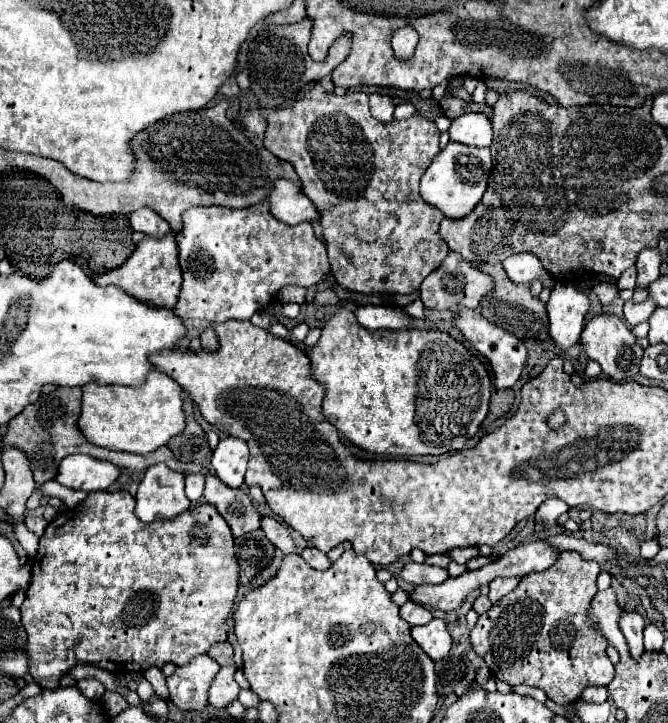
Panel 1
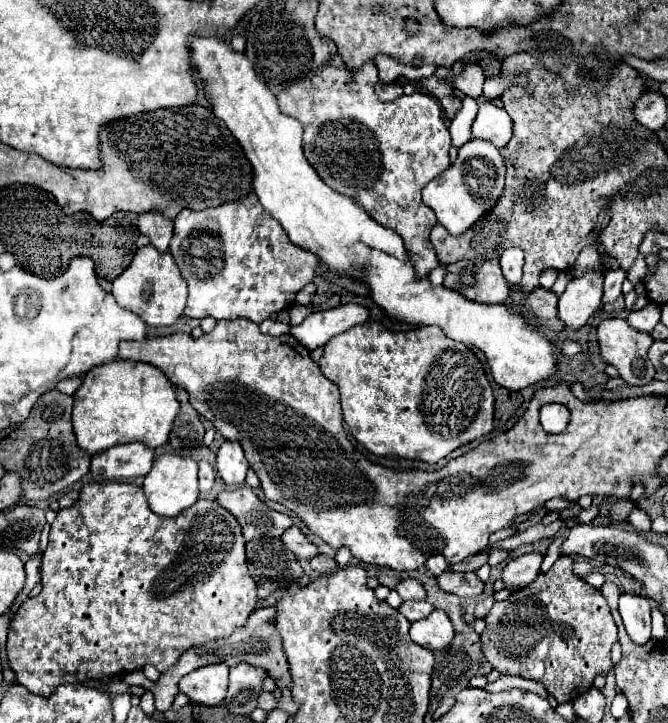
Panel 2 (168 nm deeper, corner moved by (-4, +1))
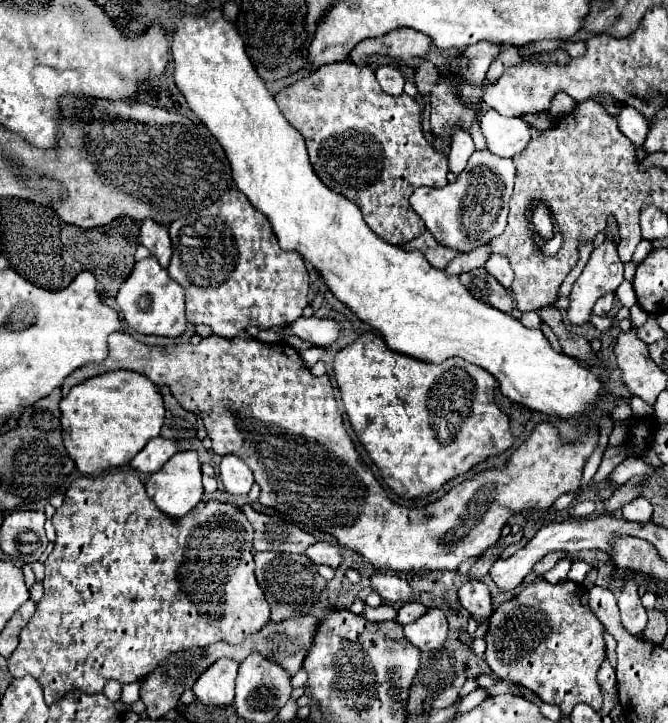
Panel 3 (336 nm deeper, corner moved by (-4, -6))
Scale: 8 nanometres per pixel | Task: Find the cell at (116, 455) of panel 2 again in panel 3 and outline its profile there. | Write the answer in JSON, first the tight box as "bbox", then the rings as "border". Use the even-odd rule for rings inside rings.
{"bbox":[131,438,179,474],"border":[[[153,438],[133,460],[131,460],[131,468],[141,472],[141,474],[153,474],[157,472],[175,452],[179,450],[175,440],[167,440],[167,438]]]}

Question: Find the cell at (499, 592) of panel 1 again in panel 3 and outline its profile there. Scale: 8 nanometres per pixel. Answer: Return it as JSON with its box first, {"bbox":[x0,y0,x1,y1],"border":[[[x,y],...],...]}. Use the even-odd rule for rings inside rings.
{"bbox":[533,550,567,576],"border":[[[557,550],[557,552],[551,552],[551,554],[545,554],[537,564],[535,564],[535,568],[533,568],[533,572],[537,572],[537,576],[543,576],[543,572],[547,572],[547,570],[551,570],[561,558],[567,558],[567,552],[563,552],[563,550]]]}

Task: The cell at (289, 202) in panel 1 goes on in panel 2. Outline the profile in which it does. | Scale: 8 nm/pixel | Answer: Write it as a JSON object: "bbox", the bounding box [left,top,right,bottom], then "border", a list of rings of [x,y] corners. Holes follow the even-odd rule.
{"bbox":[191,37,555,391],"border":[[[219,37],[193,39],[191,51],[195,71],[205,83],[215,115],[225,121],[255,169],[255,195],[295,245],[319,255],[331,273],[349,275],[367,283],[373,301],[385,309],[387,315],[411,325],[437,325],[451,339],[481,349],[491,365],[493,379],[501,387],[519,391],[553,375],[555,357],[551,341],[521,315],[513,315],[505,305],[473,303],[461,293],[441,285],[431,287],[427,277],[415,279],[401,237],[373,221],[353,199],[335,193],[319,179],[303,155],[303,125],[279,111],[275,95],[257,79],[245,55],[233,53]],[[353,265],[357,265],[355,271]],[[361,267],[365,267],[365,271],[361,271]]]}

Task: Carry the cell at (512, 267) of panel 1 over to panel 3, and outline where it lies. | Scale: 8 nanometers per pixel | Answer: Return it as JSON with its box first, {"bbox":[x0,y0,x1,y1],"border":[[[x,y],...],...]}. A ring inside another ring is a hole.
{"bbox":[483,254,513,290],"border":[[[493,254],[493,256],[485,262],[483,268],[485,268],[493,278],[497,278],[507,290],[511,288],[511,282],[513,282],[513,270],[511,270],[507,258],[503,258],[501,254]]]}

